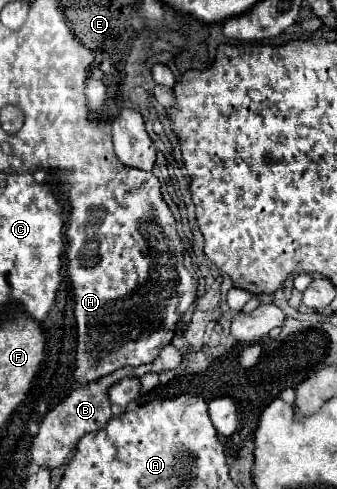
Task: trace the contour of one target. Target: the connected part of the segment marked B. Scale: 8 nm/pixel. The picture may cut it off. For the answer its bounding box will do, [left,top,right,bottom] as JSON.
[32,344,182,468]

